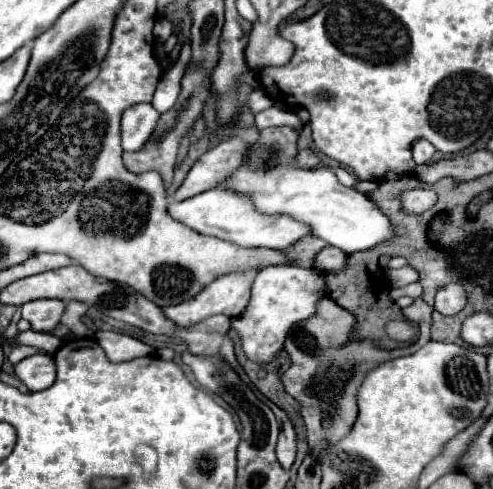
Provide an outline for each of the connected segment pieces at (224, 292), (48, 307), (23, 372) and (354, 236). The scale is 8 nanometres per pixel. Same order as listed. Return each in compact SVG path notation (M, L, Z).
M256 272L228 274L216 278L208 284L198 296L164 308L164 314L174 320L174 324L192 324L192 320L202 320L202 316L238 316L250 300L250 284L256 278Z
M34 300L22 306L22 318L32 324L34 332L52 332L65 309L66 302L62 300Z
M34 354L14 364L14 374L30 392L46 390L56 380L56 364L50 354Z
M280 164L270 170L258 170L254 166L240 166L222 186L252 196L260 212L294 216L296 220L308 224L314 236L346 254L370 250L394 238L394 228L388 216L360 192L342 186L330 168L300 170L294 164Z

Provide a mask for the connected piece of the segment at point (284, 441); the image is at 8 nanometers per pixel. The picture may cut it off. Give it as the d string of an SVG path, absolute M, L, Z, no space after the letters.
M284 412L280 414L280 422L282 422L282 432L280 432L280 440L276 446L276 456L282 468L288 470L294 464L294 456L296 456L296 432Z

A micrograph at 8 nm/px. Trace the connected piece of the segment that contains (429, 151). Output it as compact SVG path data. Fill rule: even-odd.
M418 140L414 144L414 162L416 164L430 164L434 160L434 156L436 156L436 148L430 142Z

